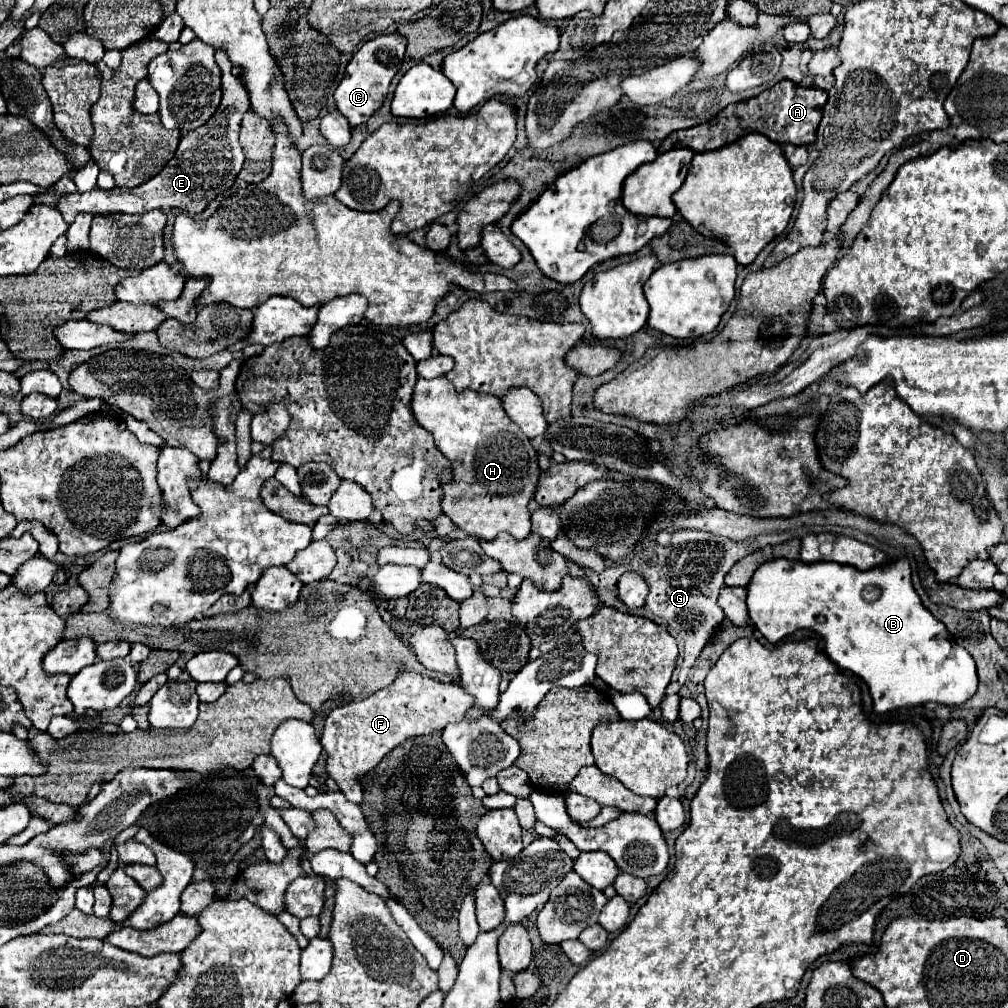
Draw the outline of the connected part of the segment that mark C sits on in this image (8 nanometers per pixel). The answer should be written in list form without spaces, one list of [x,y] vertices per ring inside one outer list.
[[[399,33],[377,35],[375,39],[363,43],[363,47],[351,57],[345,77],[339,83],[339,87],[335,89],[337,109],[349,119],[351,127],[365,123],[383,105],[383,101],[387,99],[387,93],[389,93],[391,79],[401,69],[401,63],[405,57],[405,47],[407,47],[407,41]]]

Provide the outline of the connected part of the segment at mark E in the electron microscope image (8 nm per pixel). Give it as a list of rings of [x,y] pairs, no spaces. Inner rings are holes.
[[[215,51],[215,61],[223,73],[223,99],[217,113],[199,129],[183,131],[175,157],[165,165],[165,169],[149,179],[147,183],[125,189],[115,187],[111,191],[93,189],[89,193],[69,193],[57,203],[63,219],[71,225],[77,213],[91,213],[91,215],[105,215],[105,213],[147,213],[153,209],[169,211],[179,209],[187,215],[199,215],[207,209],[207,205],[223,191],[227,191],[235,177],[241,171],[245,155],[239,145],[239,125],[243,115],[249,111],[249,95],[239,77],[231,75],[231,61],[227,59],[225,51]]]

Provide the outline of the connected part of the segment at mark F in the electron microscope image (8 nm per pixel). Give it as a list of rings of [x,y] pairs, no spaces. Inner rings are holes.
[[[399,671],[399,677],[389,687],[363,701],[345,701],[327,715],[321,735],[321,745],[329,755],[327,773],[337,781],[351,803],[361,803],[363,789],[357,777],[377,767],[379,761],[405,739],[429,735],[445,729],[449,723],[461,721],[473,703],[461,685],[441,683],[413,671]]]

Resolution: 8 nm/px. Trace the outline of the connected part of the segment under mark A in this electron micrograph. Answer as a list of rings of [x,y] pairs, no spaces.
[[[789,79],[779,81],[771,89],[763,91],[757,97],[751,97],[741,103],[733,103],[725,107],[715,119],[709,123],[675,131],[671,133],[665,143],[661,143],[659,153],[671,151],[675,147],[689,147],[693,151],[711,151],[725,147],[747,133],[763,133],[775,143],[793,143],[793,145],[809,145],[815,141],[815,133],[823,115],[823,105],[827,103],[827,93],[817,87],[801,87]]]

